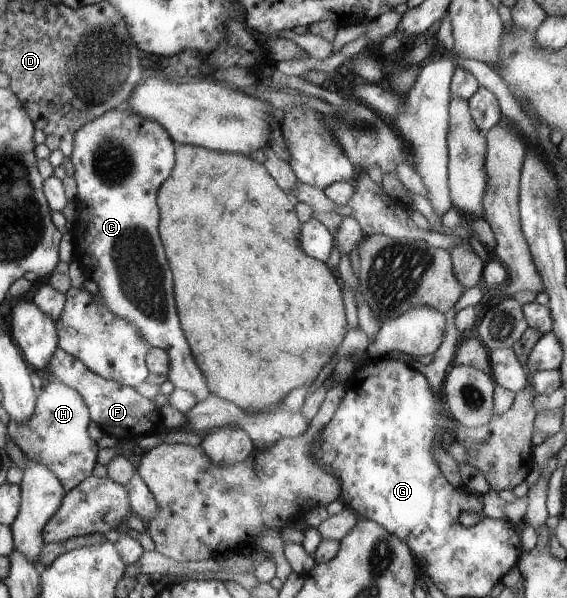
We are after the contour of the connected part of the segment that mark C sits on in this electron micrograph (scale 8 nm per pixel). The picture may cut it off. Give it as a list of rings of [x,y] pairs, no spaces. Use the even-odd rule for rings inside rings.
[[[125,107],[107,111],[73,134],[73,152],[70,158],[78,187],[75,201],[79,216],[76,224],[80,236],[84,238],[76,242],[74,260],[85,276],[98,285],[99,296],[108,305],[110,312],[123,320],[132,321],[150,346],[163,349],[168,354],[170,372],[167,378],[174,387],[192,392],[200,402],[206,401],[212,392],[204,374],[198,369],[180,328],[172,294],[172,272],[158,236],[156,192],[174,168],[176,148],[176,142],[157,121],[145,120],[144,117],[137,116],[133,109]]]

